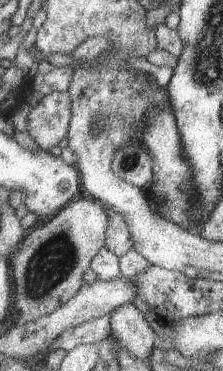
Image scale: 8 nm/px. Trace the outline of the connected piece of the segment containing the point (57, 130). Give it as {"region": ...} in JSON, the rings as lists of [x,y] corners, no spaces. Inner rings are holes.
{"region":[[[55,91],[30,108],[27,132],[43,151],[61,144],[68,137],[72,117],[72,100],[68,91]]]}

